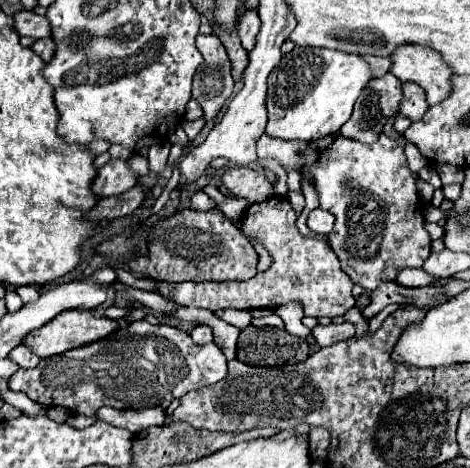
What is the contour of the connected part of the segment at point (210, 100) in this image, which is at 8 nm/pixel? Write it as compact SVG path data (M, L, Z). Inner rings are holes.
M198 33L196 47L202 53L204 61L196 69L192 97L200 103L204 121L210 123L216 119L226 99L232 95L232 65L220 37L216 37L214 33Z

